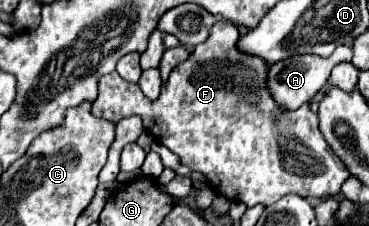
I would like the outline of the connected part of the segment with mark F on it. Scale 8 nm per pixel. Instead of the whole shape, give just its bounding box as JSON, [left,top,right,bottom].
[93,22,351,206]

